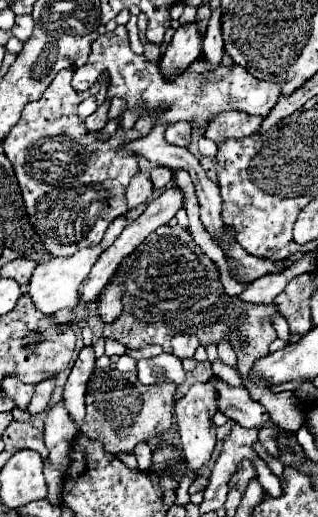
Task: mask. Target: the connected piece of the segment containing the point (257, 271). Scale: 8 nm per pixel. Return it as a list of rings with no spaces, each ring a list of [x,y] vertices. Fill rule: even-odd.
[[[237,243],[231,245],[229,249],[225,249],[225,255],[233,261],[233,267],[239,269],[243,281],[253,281],[253,279],[257,279],[257,277],[261,277],[265,273],[280,273],[290,267],[284,265],[284,260],[272,262],[251,257],[241,249],[241,245],[237,247]]]

